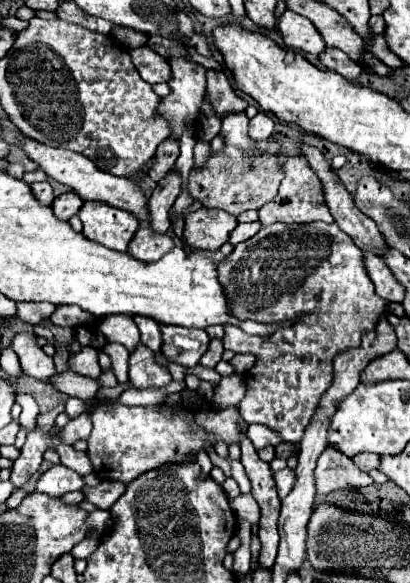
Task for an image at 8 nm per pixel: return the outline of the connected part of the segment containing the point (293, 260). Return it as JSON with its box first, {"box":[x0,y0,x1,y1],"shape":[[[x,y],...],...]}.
{"box":[218,222,386,442],"shape":[[[276,222],[272,226],[264,226],[252,238],[236,244],[232,254],[218,262],[218,280],[222,282],[226,302],[230,302],[230,314],[234,314],[234,318],[282,324],[282,330],[270,334],[270,338],[250,336],[238,326],[224,326],[222,342],[226,350],[238,354],[248,352],[256,356],[256,364],[246,372],[246,396],[238,404],[242,420],[248,424],[264,424],[276,430],[284,442],[300,442],[320,396],[332,382],[334,356],[338,356],[342,350],[358,346],[360,334],[374,330],[378,318],[386,310],[386,302],[376,296],[374,284],[366,274],[366,268],[362,264],[362,250],[354,246],[352,238],[344,234],[338,224]]]}

